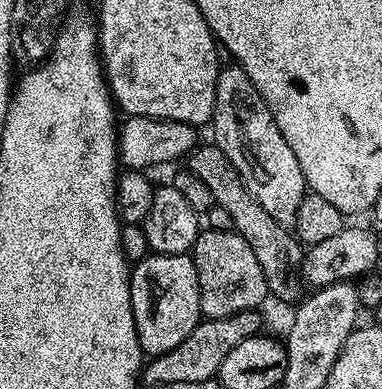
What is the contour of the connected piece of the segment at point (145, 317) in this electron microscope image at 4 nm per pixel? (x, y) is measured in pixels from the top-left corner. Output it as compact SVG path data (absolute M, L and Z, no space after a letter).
M150 254L145 260L135 261L130 275L130 302L134 310L141 353L148 358L161 356L174 350L178 342L186 342L188 335L202 319L198 270L191 255Z

